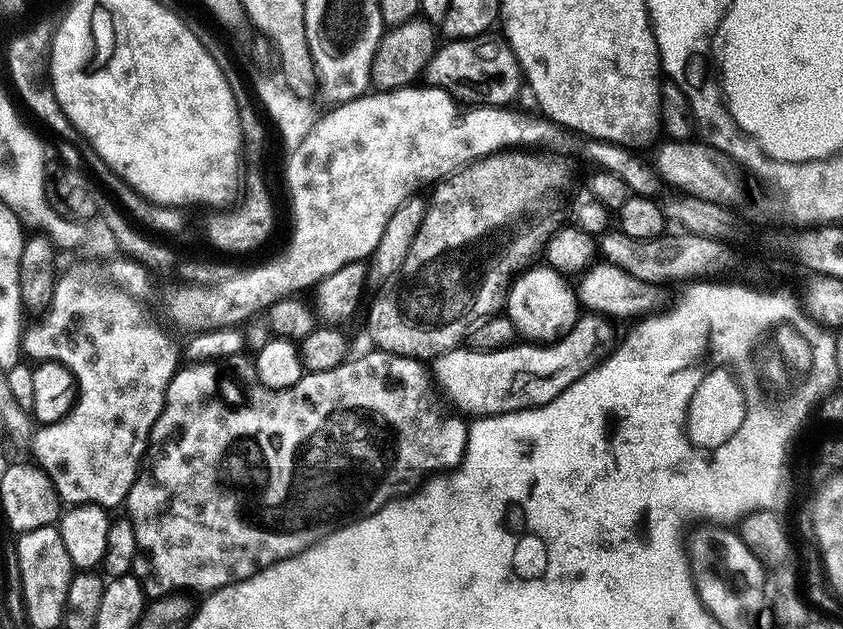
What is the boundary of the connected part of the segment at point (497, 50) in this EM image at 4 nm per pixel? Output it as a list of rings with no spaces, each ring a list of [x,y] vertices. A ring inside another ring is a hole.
[[[503,39],[448,40],[429,58],[422,76],[434,88],[442,88],[464,106],[508,106],[522,88],[520,63]]]

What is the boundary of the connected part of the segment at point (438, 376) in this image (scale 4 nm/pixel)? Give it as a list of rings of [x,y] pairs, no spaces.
[[[600,314],[581,315],[561,340],[543,346],[516,342],[493,352],[477,352],[475,348],[457,346],[449,352],[441,352],[431,361],[430,376],[435,387],[437,384],[448,395],[452,408],[472,418],[501,416],[507,412],[537,408],[558,398],[562,390],[578,382],[578,378],[582,378],[608,355],[614,339],[607,322]]]

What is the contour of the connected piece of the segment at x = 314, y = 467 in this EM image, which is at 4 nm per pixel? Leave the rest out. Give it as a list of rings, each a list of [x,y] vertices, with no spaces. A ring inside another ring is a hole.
[[[371,350],[357,360],[345,359],[343,363],[332,369],[321,372],[307,372],[294,386],[286,390],[273,388],[252,388],[252,392],[224,392],[224,380],[244,380],[244,372],[240,376],[232,376],[232,368],[228,372],[216,372],[206,363],[193,363],[192,368],[181,367],[168,383],[164,395],[164,405],[160,416],[154,422],[150,443],[142,461],[142,467],[136,475],[136,480],[130,486],[126,501],[126,519],[134,526],[136,547],[141,553],[148,555],[152,563],[152,584],[158,590],[191,590],[197,588],[200,594],[225,588],[228,584],[235,584],[238,580],[245,580],[259,572],[262,568],[269,568],[271,564],[282,562],[299,552],[305,552],[312,544],[317,544],[323,536],[337,532],[348,524],[354,524],[364,516],[377,512],[384,504],[389,504],[392,499],[407,493],[413,486],[419,485],[429,474],[439,470],[450,470],[460,463],[464,456],[464,448],[468,444],[469,425],[465,417],[453,414],[451,411],[440,413],[432,404],[427,404],[424,399],[428,396],[430,376],[425,365],[408,356],[399,356],[393,352]],[[248,484],[260,484],[264,488],[264,532],[252,532],[244,520],[240,520],[240,512],[236,512],[236,500],[244,496],[240,488],[248,488]]]

